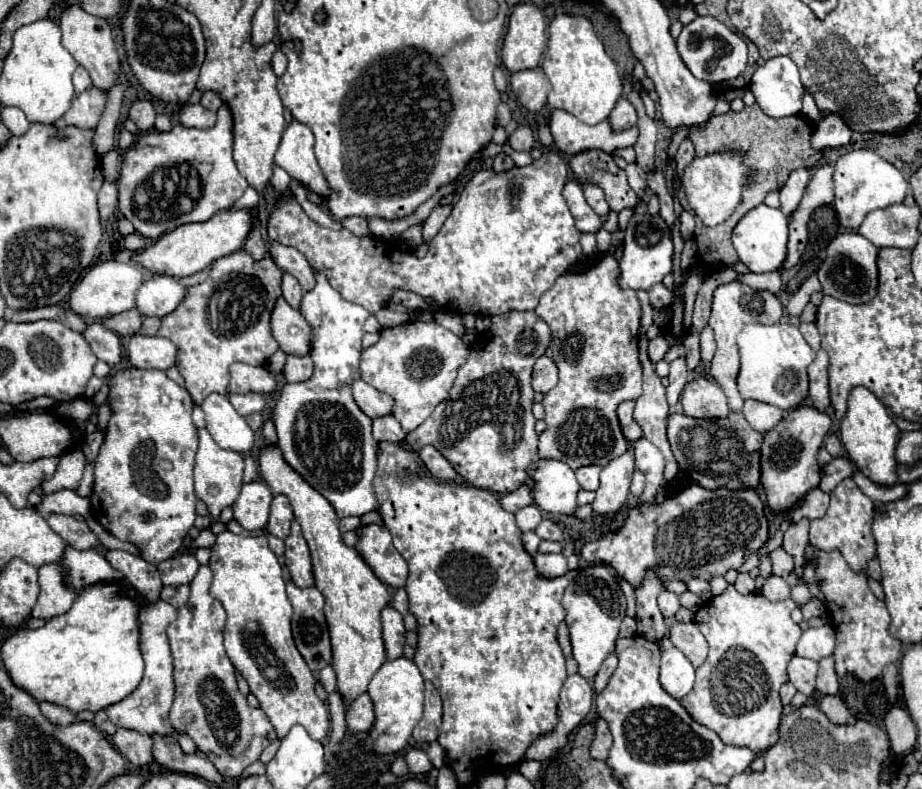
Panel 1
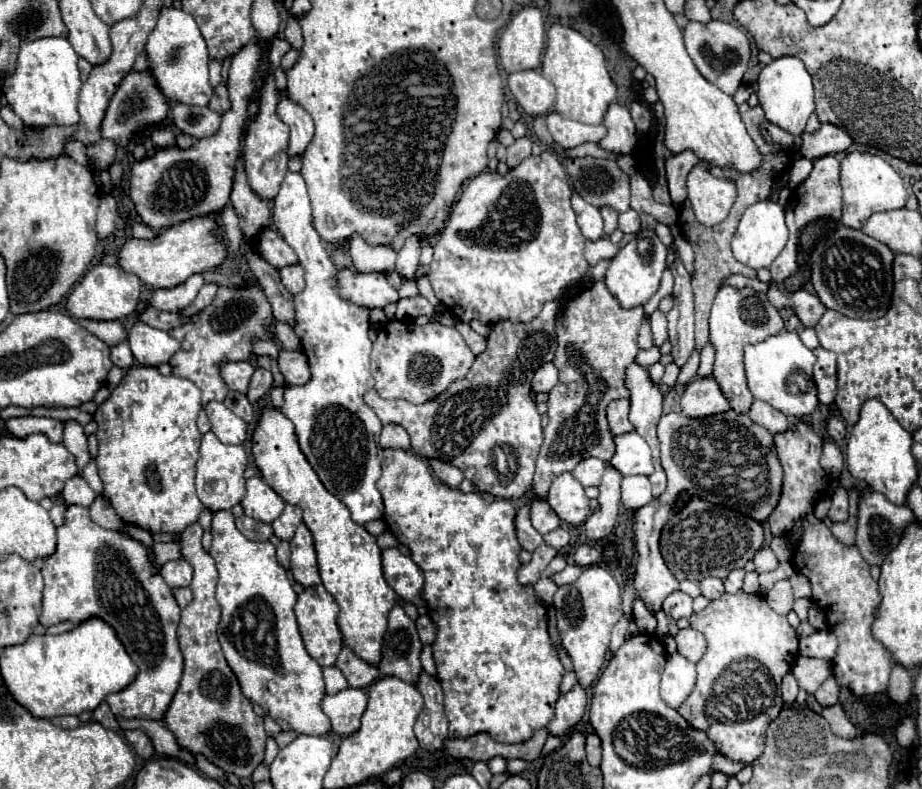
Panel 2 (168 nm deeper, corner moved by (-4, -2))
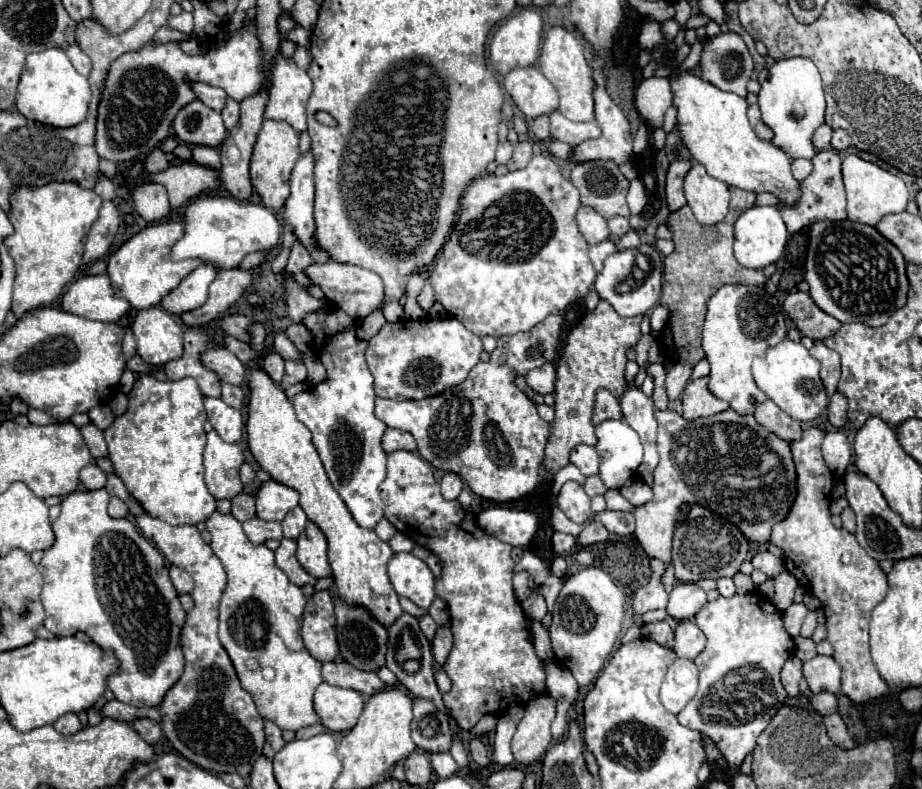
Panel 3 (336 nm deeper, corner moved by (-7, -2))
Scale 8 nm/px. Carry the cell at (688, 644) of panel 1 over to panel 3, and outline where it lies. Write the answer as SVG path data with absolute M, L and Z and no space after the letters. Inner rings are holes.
M692 620L678 622L674 630L674 652L678 654L678 658L694 660L702 652L704 644L706 644L704 634Z

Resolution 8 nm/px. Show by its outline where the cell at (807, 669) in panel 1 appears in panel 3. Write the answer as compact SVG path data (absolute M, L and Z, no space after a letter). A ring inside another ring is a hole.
M814 656L803 663L803 676L814 694L818 692L840 692L840 676L842 668L832 656Z

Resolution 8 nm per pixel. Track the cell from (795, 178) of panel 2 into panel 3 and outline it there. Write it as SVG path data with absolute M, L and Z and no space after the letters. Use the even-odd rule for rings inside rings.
M786 58L772 64L768 78L762 82L758 92L758 106L762 112L762 122L774 132L772 144L782 149L792 158L812 160L816 150L812 137L816 128L824 124L824 88L820 80L820 72L810 58Z

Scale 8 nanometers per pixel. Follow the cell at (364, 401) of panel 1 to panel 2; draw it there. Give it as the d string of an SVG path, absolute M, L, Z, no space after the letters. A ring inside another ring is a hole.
M545 302L541 314L531 322L513 324L511 320L501 320L493 324L491 334L487 338L487 348L483 354L475 358L467 376L455 380L441 396L433 398L431 402L415 406L409 404L407 400L385 400L371 388L365 394L365 404L379 416L381 424L401 424L411 438L411 446L415 454L425 458L445 460L457 466L465 474L465 478L469 478L475 484L475 488L481 492L489 492L497 498L517 500L531 488L535 460L543 442L541 414L537 412L531 380L535 370L543 362L553 360L557 348L555 314L557 314L557 304Z

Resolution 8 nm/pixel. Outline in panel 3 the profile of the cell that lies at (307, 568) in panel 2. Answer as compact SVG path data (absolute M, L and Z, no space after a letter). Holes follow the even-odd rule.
M308 520L304 532L298 538L298 562L316 578L330 576L330 562L328 562L328 542L324 532Z

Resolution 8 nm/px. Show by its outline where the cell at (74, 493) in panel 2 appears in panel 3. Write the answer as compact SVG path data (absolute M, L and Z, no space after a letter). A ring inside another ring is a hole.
M88 464L80 470L80 482L86 490L98 490L106 486L106 474L96 464Z

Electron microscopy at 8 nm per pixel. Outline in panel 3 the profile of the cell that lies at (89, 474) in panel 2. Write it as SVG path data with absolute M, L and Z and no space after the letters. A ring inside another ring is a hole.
M104 488L78 490L64 496L62 512L56 522L52 522L56 540L42 552L42 560L38 564L40 574L44 574L40 596L46 610L44 626L54 636L74 636L76 632L86 632L96 646L112 650L120 672L108 676L108 688L114 692L116 700L124 700L124 704L134 706L158 706L164 694L184 672L180 632L186 622L186 612L180 606L178 592L170 582L164 556L140 534L132 520L112 518L108 514L108 502L110 496Z

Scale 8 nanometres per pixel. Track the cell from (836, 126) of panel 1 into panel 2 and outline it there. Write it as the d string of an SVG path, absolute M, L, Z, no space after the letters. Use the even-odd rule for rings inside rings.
M821 124L821 128L813 134L803 132L801 134L801 156L807 160L815 160L815 158L823 158L827 154L837 154L837 152L845 152L853 140L851 136L841 130L835 124Z

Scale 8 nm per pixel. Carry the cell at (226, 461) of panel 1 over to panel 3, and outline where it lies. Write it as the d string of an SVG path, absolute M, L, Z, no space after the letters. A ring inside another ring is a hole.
M214 430L208 432L208 442L204 448L204 468L206 486L216 500L232 500L242 492L242 482L238 470L244 462L244 454L238 444L224 442Z

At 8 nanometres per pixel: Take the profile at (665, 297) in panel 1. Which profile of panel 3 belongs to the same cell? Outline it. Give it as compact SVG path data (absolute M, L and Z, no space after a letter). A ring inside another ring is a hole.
M656 306L650 314L650 326L652 326L652 332L660 332L668 322L668 310L664 306Z

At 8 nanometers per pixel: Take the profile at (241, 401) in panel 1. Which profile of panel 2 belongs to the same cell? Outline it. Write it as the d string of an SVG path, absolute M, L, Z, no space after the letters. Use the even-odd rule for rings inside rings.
M257 368L255 374L253 374L253 380L251 380L251 384L249 384L249 392L247 392L249 402L251 402L251 404L261 402L261 400L267 396L271 384L273 384L271 372L269 372L269 370L263 370L263 368Z

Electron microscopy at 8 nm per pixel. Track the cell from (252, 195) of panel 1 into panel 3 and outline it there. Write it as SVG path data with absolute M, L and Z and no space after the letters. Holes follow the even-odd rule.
M200 264L168 296L162 298L160 306L176 316L200 308L208 298L208 286L216 278L216 272L218 270L212 264Z

